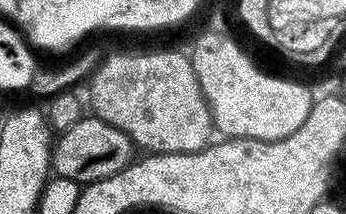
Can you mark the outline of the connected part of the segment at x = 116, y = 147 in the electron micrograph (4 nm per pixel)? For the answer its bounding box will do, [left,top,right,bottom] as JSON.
[50,115,134,186]

